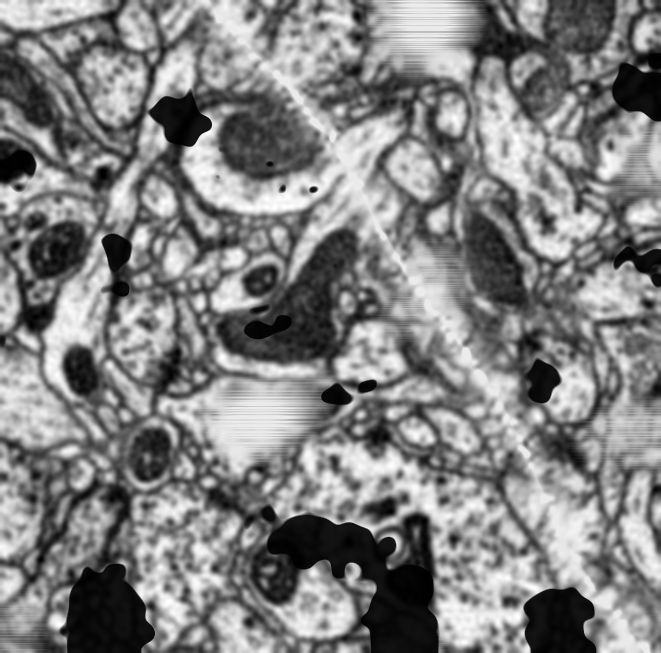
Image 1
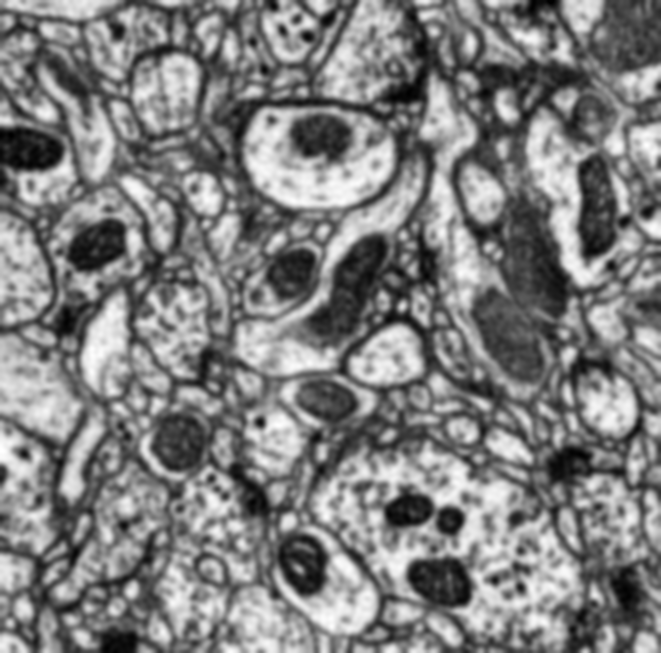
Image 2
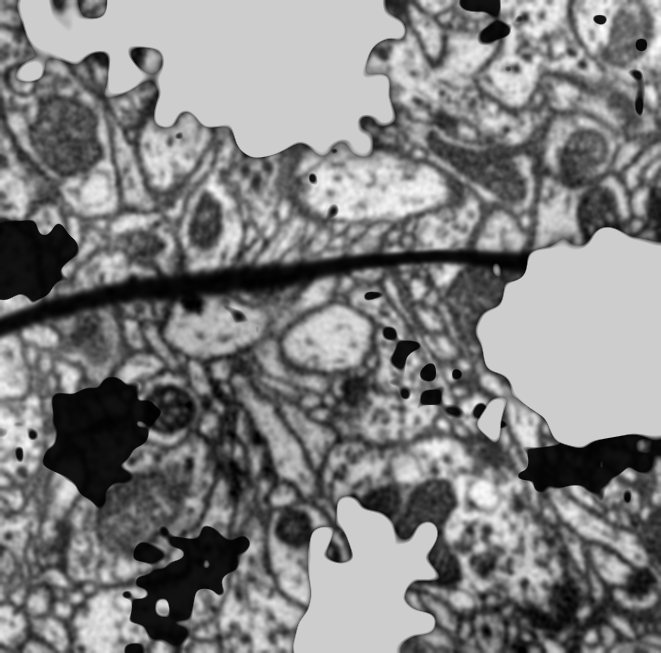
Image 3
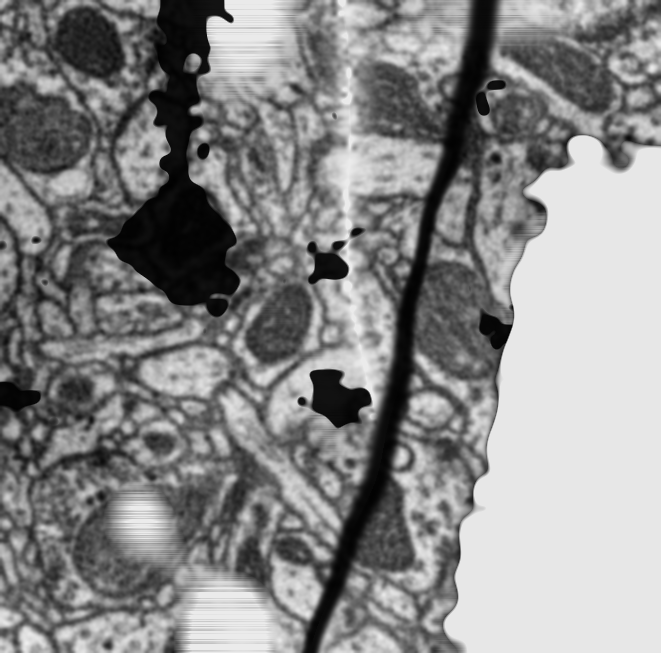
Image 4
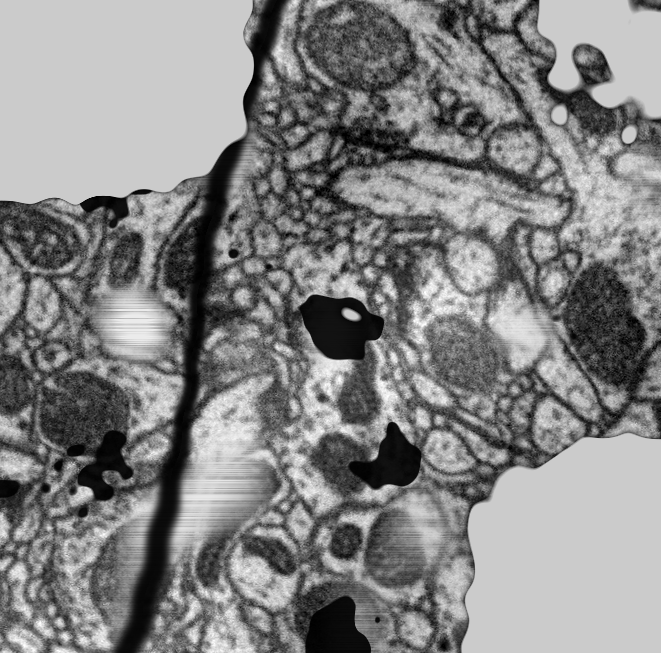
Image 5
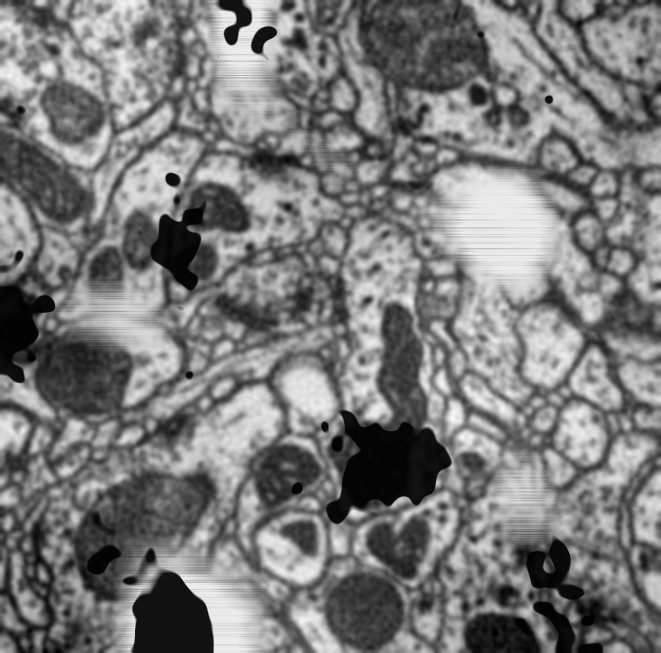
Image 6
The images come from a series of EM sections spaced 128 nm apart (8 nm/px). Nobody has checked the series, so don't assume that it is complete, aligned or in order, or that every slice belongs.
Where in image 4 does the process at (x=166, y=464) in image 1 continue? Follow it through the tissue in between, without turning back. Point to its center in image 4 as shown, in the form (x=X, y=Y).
(x=157, y=444)

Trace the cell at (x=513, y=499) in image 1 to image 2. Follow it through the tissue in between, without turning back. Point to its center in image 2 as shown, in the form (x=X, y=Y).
(x=567, y=522)

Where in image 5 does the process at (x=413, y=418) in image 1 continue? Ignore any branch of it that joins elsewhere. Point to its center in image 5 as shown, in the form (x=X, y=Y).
(x=442, y=448)

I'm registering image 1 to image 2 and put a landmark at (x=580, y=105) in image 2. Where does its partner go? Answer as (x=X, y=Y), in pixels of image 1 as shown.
(x=528, y=91)

